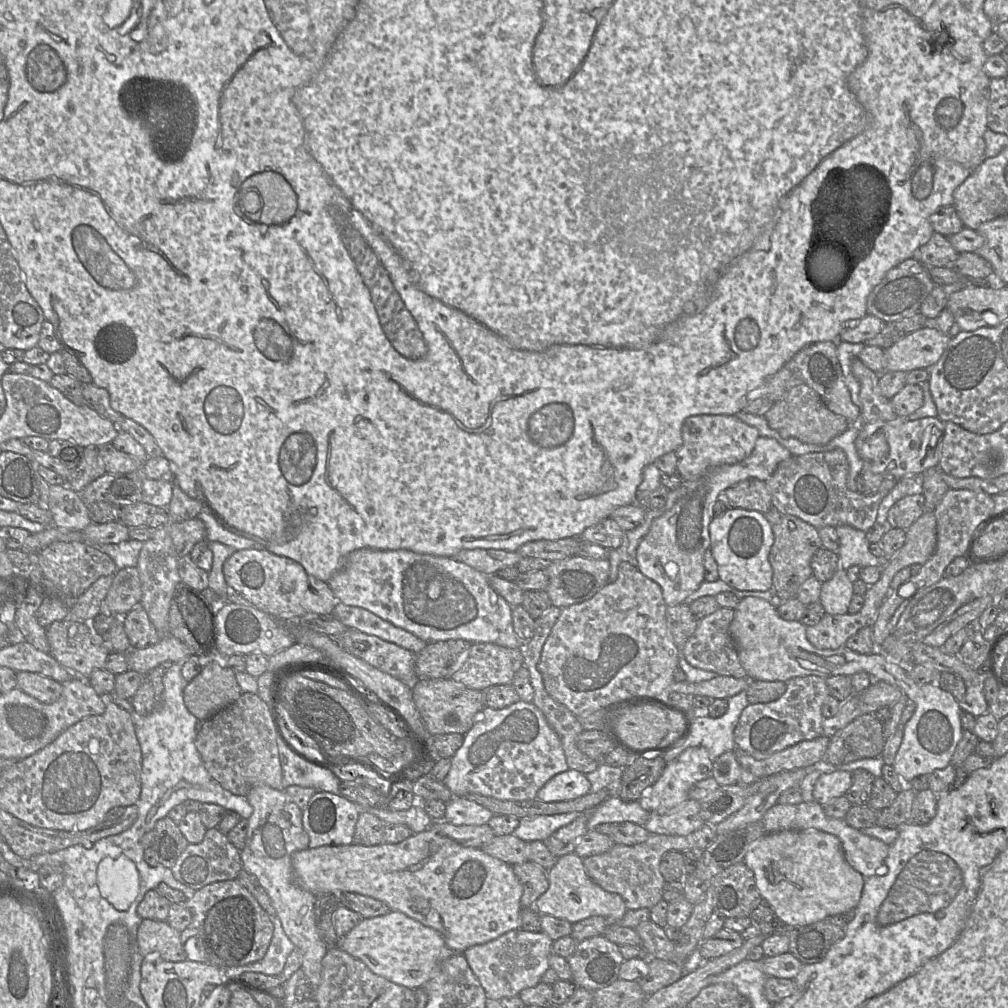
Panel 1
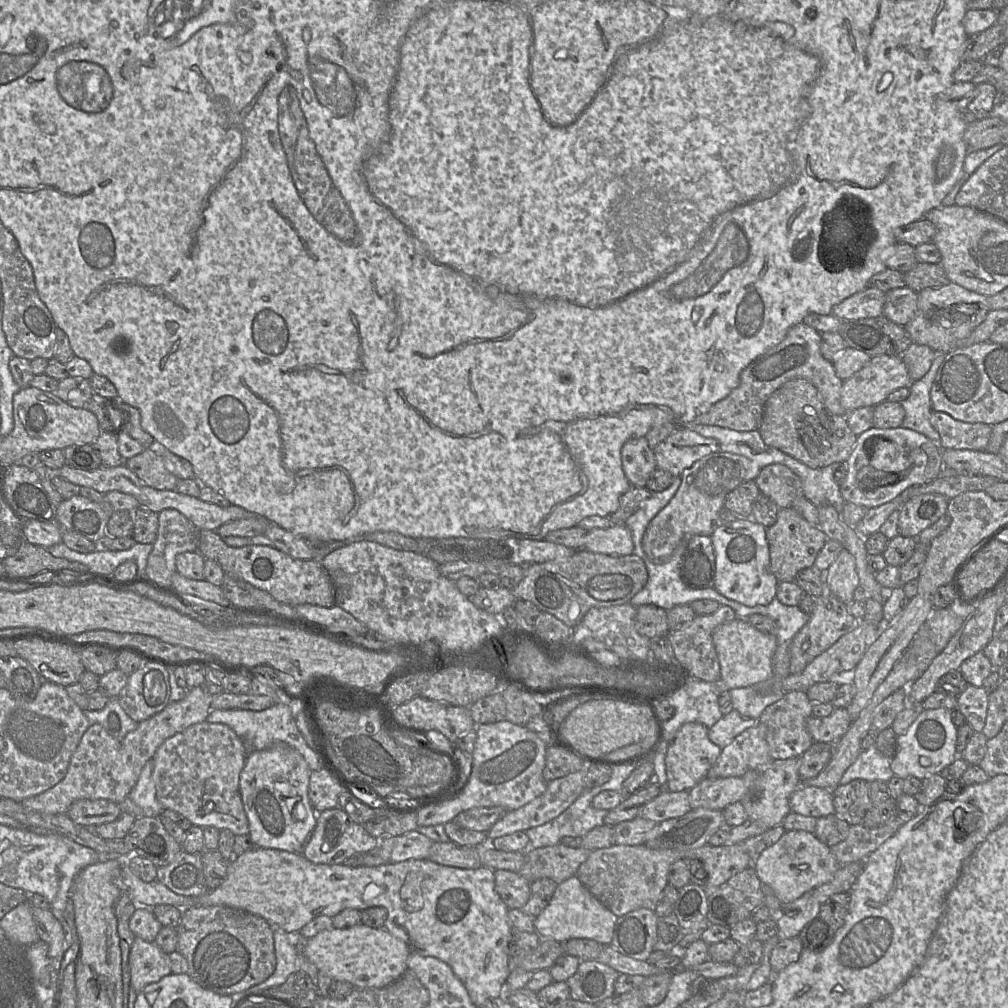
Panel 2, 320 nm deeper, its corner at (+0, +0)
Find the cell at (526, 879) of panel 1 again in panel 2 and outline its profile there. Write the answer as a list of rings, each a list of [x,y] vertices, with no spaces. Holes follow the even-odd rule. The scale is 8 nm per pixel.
[[[496,870],[495,891],[509,909],[521,909],[530,897],[531,883],[518,872]]]

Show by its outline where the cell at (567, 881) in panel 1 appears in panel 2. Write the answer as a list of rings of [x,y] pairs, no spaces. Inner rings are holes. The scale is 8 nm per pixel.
[[[574,875],[558,884],[550,903],[535,918],[535,931],[542,939],[553,939],[560,943],[569,939],[588,938],[610,945],[618,918]]]

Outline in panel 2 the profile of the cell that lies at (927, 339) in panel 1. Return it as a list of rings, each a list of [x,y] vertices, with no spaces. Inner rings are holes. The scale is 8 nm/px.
[[[880,355],[842,383],[840,402],[848,412],[875,407],[893,391],[909,387],[911,379],[901,356]]]

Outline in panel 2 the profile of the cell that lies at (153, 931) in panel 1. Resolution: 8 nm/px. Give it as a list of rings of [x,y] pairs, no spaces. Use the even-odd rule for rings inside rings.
[[[135,937],[130,946],[128,965],[130,987],[134,988],[137,994],[148,984],[172,974],[168,955],[155,942]]]

